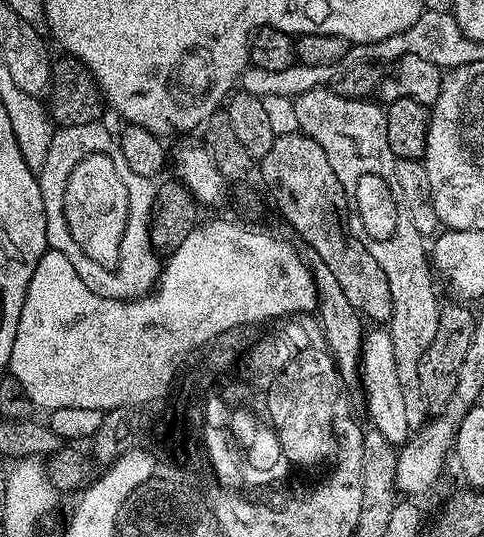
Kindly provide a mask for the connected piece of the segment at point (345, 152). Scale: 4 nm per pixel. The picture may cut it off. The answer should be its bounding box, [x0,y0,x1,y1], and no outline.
[294,88,441,431]

